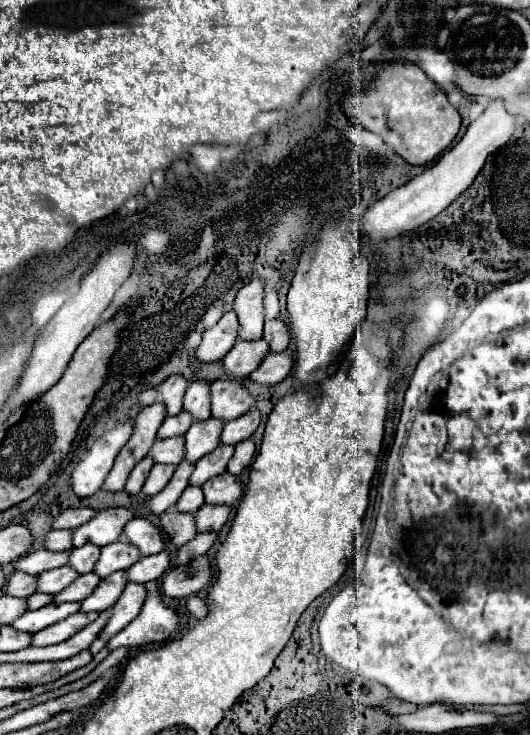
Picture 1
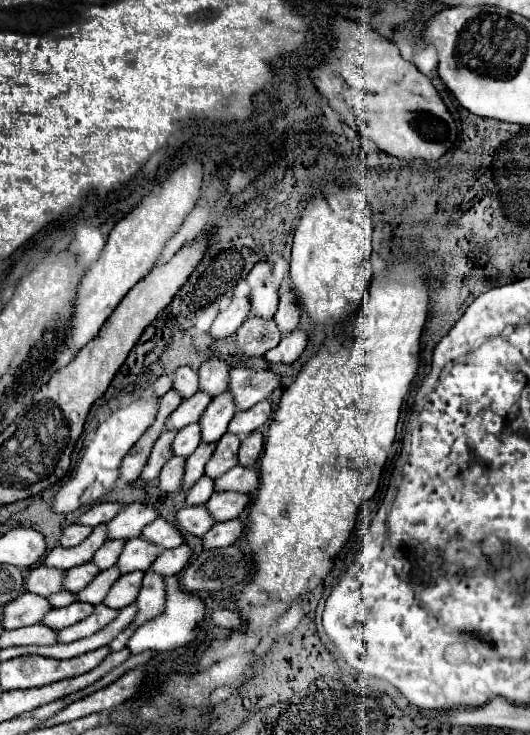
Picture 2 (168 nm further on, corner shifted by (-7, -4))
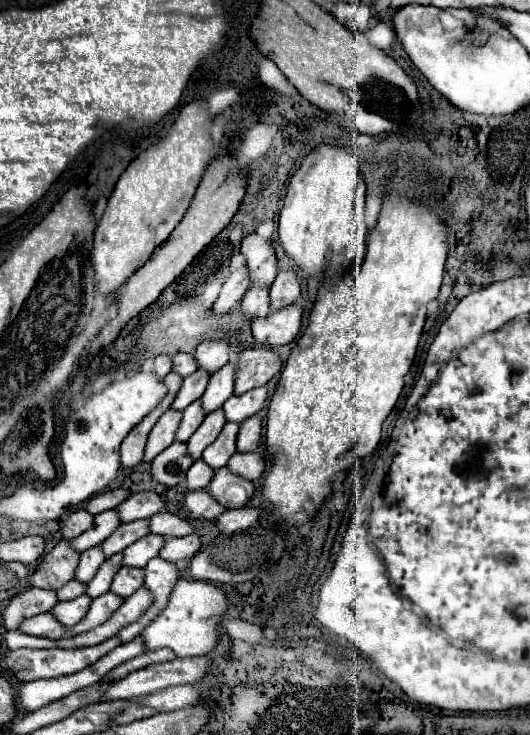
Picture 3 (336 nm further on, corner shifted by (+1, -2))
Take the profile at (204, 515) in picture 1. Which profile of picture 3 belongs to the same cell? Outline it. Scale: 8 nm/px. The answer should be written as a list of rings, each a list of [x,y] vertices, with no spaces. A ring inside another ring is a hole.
[[[220,467],[216,469],[208,491],[212,493],[212,497],[216,497],[216,501],[220,501],[226,509],[234,509],[234,507],[244,507],[252,495],[254,495],[254,483],[250,483],[244,477],[234,475],[228,467]]]

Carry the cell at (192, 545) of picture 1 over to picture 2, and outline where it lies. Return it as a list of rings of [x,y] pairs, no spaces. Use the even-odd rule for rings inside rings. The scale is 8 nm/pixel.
[[[232,519],[228,523],[216,523],[204,537],[204,549],[212,549],[212,547],[228,547],[232,545],[242,533],[242,521],[240,519]]]

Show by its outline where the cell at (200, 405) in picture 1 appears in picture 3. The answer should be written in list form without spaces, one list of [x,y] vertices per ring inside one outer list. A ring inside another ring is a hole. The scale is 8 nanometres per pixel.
[[[208,339],[196,347],[194,357],[198,361],[198,367],[206,369],[208,373],[216,373],[216,369],[220,369],[228,363],[230,347],[228,347],[226,339]]]

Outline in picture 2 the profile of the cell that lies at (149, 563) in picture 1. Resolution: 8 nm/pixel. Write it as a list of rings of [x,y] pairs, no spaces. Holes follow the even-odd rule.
[[[180,545],[180,547],[176,547],[176,549],[172,549],[172,551],[162,551],[162,553],[156,557],[156,561],[150,565],[148,571],[158,573],[158,575],[162,575],[162,577],[178,575],[178,573],[186,567],[190,555],[192,555],[192,549],[190,549],[188,545]]]

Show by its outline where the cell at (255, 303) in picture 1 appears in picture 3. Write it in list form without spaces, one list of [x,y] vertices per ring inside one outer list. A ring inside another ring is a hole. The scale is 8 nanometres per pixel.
[[[250,233],[242,239],[242,253],[248,265],[252,283],[270,287],[278,273],[272,241],[262,239],[258,233]]]

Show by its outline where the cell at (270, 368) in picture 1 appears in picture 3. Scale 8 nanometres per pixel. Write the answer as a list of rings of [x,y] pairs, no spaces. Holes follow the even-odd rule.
[[[296,301],[278,311],[270,311],[266,317],[256,317],[252,321],[252,333],[260,345],[280,347],[294,341],[294,337],[300,331],[300,323],[302,307]]]

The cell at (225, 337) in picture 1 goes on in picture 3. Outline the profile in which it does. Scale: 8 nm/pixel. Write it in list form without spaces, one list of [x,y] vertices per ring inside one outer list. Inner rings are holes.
[[[240,267],[238,271],[234,271],[226,283],[222,285],[222,291],[212,307],[214,313],[222,315],[222,313],[228,313],[246,293],[246,289],[250,287],[250,277],[248,277],[248,269],[246,267]]]

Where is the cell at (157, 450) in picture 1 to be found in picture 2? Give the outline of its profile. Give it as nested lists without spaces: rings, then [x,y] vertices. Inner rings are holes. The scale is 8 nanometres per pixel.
[[[194,423],[176,433],[176,439],[172,443],[172,453],[176,457],[188,459],[196,451],[198,445],[200,445],[200,425]]]

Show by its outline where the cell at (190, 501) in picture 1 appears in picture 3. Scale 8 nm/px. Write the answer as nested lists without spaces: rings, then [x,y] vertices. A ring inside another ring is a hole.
[[[202,459],[194,461],[194,465],[188,469],[188,489],[190,491],[204,489],[210,483],[212,475],[214,475],[214,469],[208,463],[204,463]]]

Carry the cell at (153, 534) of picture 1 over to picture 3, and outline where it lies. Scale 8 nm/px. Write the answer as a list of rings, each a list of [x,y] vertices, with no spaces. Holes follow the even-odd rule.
[[[162,511],[150,519],[150,531],[164,537],[184,537],[194,531],[194,525],[190,519]]]

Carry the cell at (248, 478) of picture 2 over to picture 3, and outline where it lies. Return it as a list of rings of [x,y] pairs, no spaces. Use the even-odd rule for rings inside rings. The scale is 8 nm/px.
[[[252,451],[252,453],[236,453],[230,457],[228,461],[228,467],[244,477],[244,479],[250,479],[250,481],[256,481],[264,469],[266,469],[266,457],[258,451]]]

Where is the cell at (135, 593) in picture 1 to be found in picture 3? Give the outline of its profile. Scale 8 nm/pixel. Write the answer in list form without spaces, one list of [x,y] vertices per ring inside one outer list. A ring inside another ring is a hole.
[[[162,557],[150,559],[144,569],[146,569],[144,587],[152,591],[154,603],[152,603],[152,607],[150,607],[136,623],[124,627],[124,629],[118,633],[120,639],[122,639],[122,643],[128,643],[128,641],[132,641],[134,637],[138,637],[138,635],[162,613],[162,609],[166,607],[166,603],[168,603],[168,599],[170,599],[170,593],[172,593],[176,581],[180,579],[180,571],[178,571],[178,567],[176,567],[176,563],[166,561],[166,559],[162,559]]]

